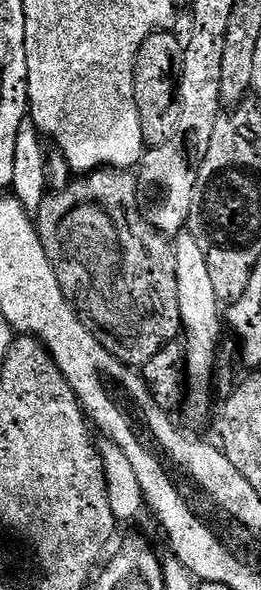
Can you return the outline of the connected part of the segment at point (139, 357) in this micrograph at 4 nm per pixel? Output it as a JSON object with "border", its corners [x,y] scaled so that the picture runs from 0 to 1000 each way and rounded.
{"border":[[[398,285],[322,293],[291,308],[261,312],[245,322],[184,327],[165,337],[157,353],[142,359],[142,388],[157,414],[169,417],[172,431],[184,434],[188,447],[215,463],[218,475],[230,476],[234,495],[245,497],[253,510],[268,514],[276,524],[291,527],[307,544],[318,546],[341,564],[425,598],[448,612],[479,615],[506,624],[544,624],[632,583],[674,578],[693,566],[693,547],[686,544],[686,510],[678,508],[678,441],[670,439],[667,415],[648,408],[644,398],[609,397],[540,366],[533,347],[525,346],[525,312],[517,295],[483,288],[429,288]]]}

